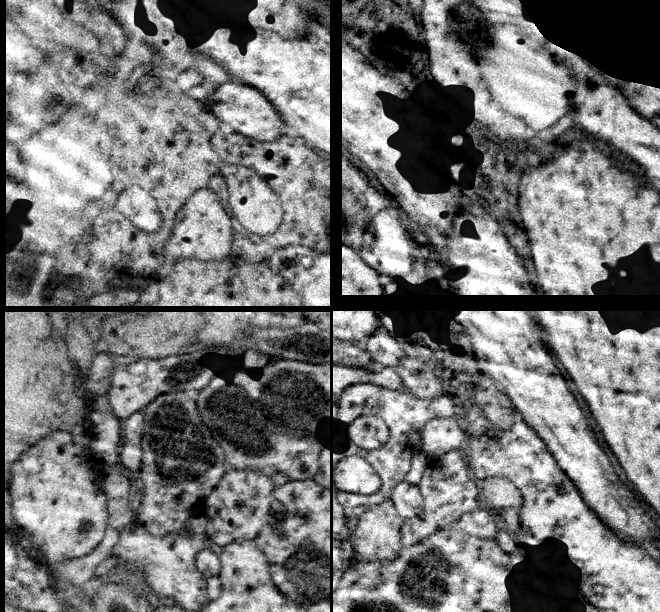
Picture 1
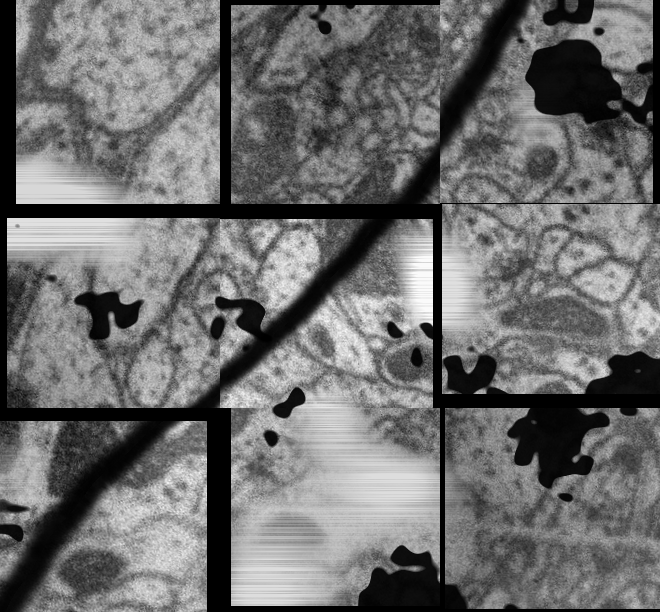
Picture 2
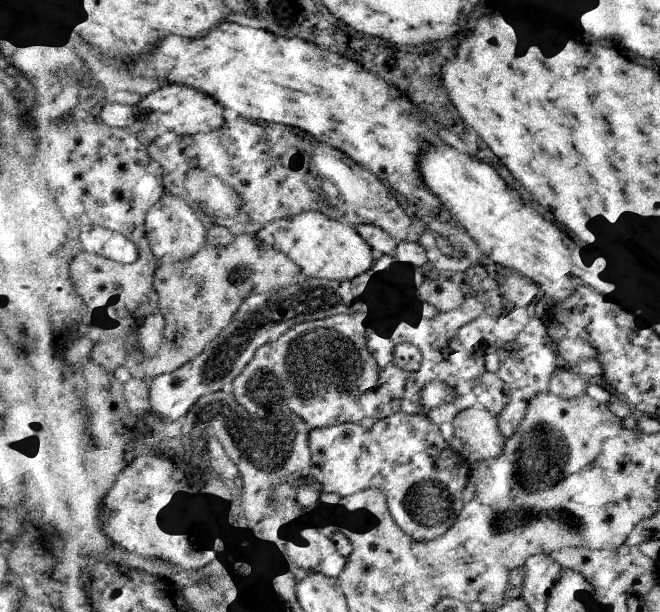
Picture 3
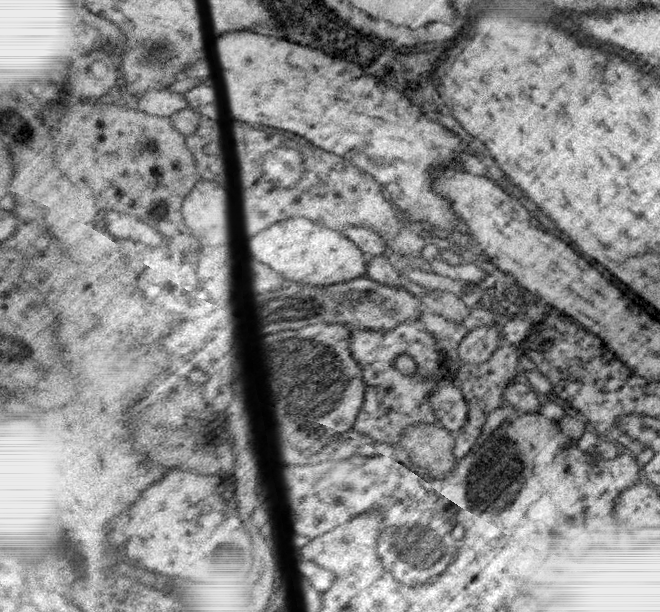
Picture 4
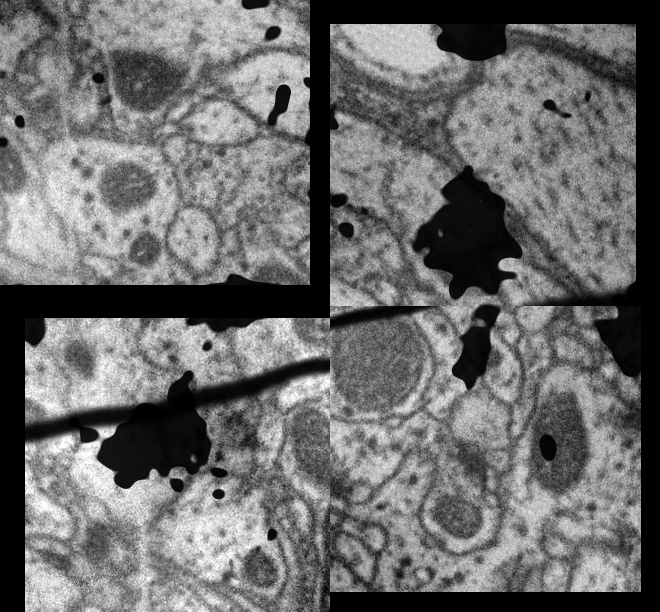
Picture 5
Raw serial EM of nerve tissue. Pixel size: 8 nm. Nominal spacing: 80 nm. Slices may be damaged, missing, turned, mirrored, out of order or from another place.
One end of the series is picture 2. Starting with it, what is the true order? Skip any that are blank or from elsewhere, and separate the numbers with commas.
2, 5, 4, 3, 1

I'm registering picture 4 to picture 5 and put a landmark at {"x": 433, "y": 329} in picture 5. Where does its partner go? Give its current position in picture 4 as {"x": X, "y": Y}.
{"x": 370, "y": 356}

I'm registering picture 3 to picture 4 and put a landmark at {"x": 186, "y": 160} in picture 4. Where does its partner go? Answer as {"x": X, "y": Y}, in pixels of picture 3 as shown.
{"x": 149, "y": 169}

